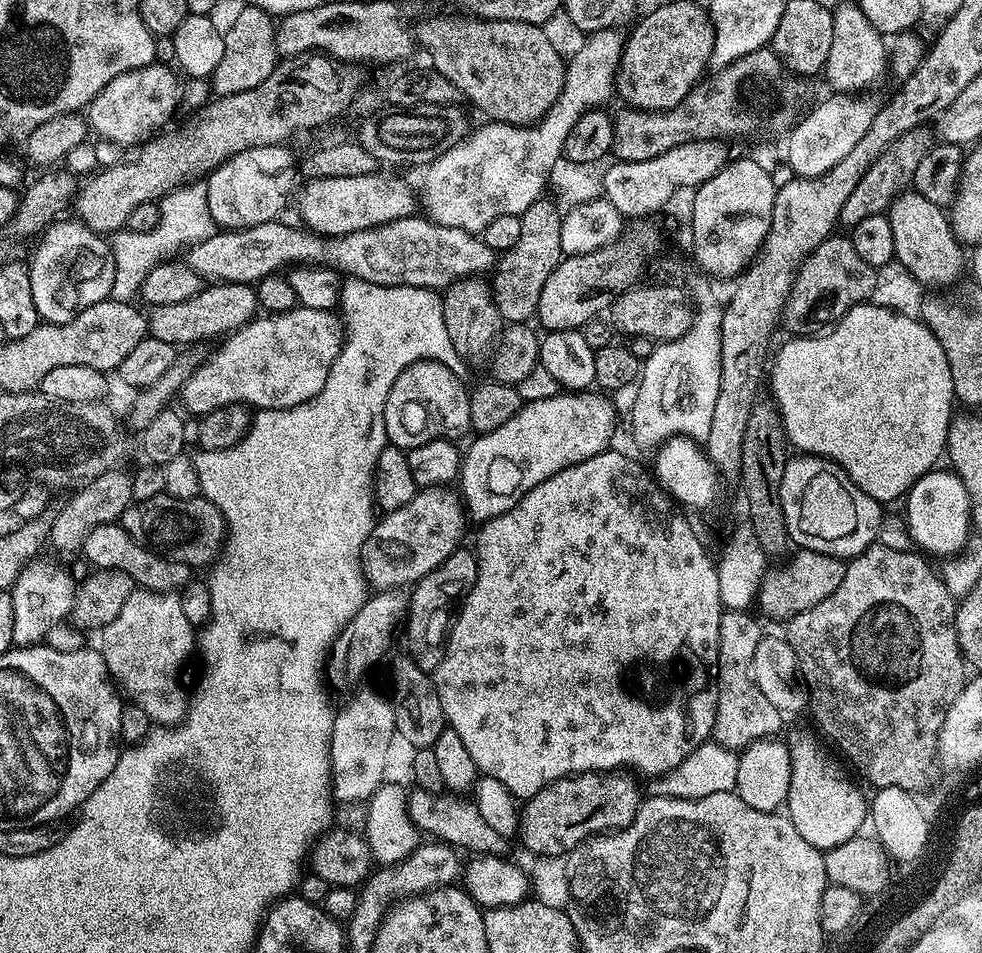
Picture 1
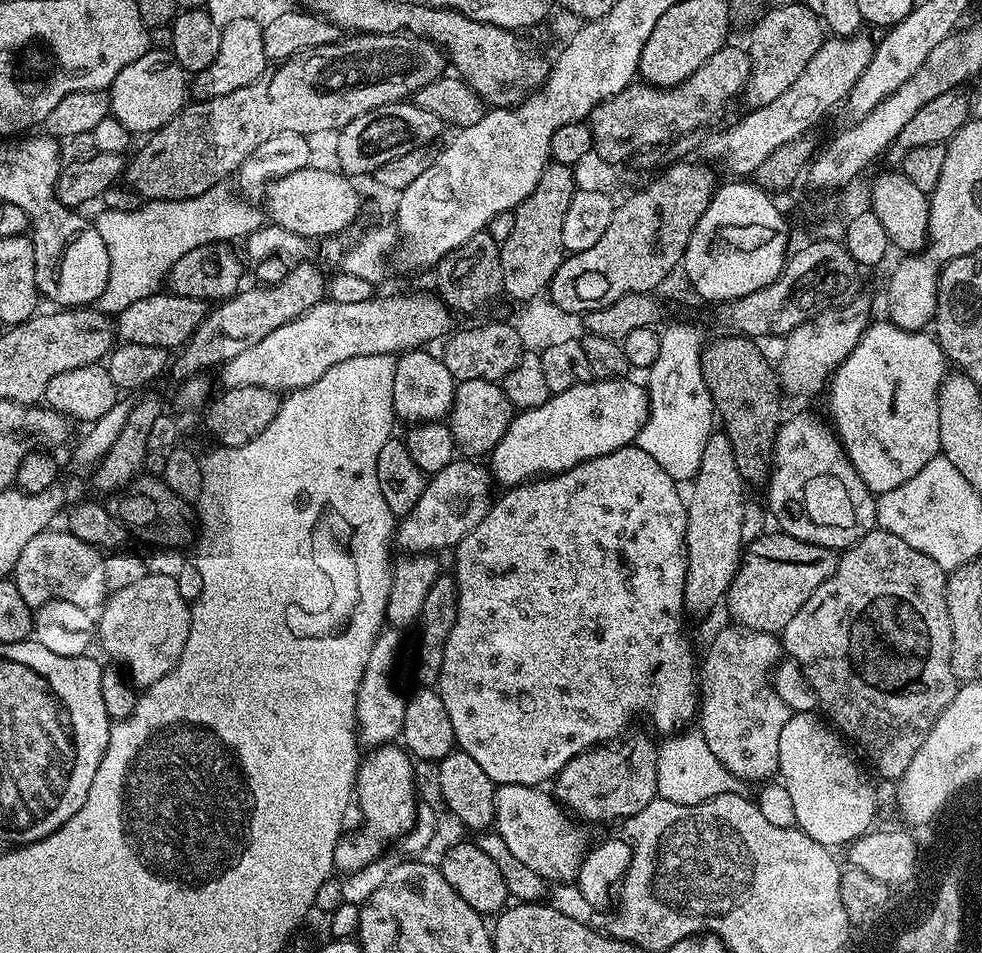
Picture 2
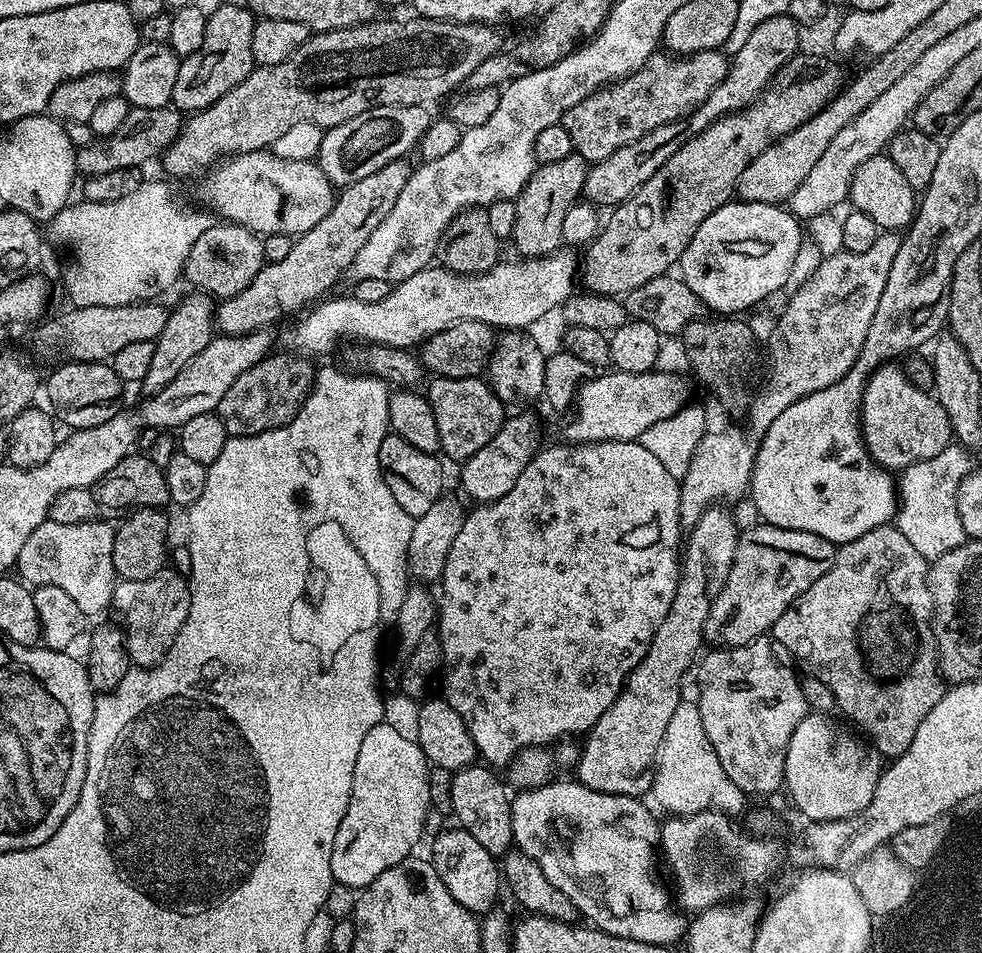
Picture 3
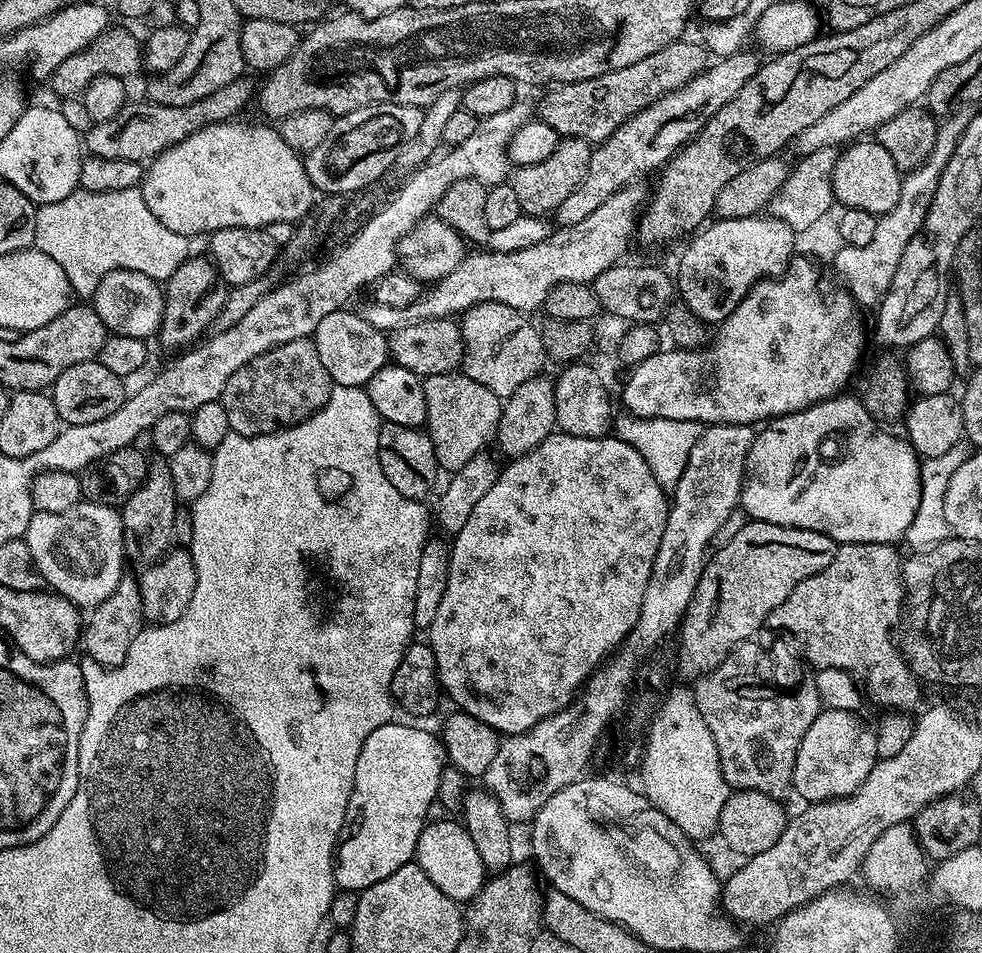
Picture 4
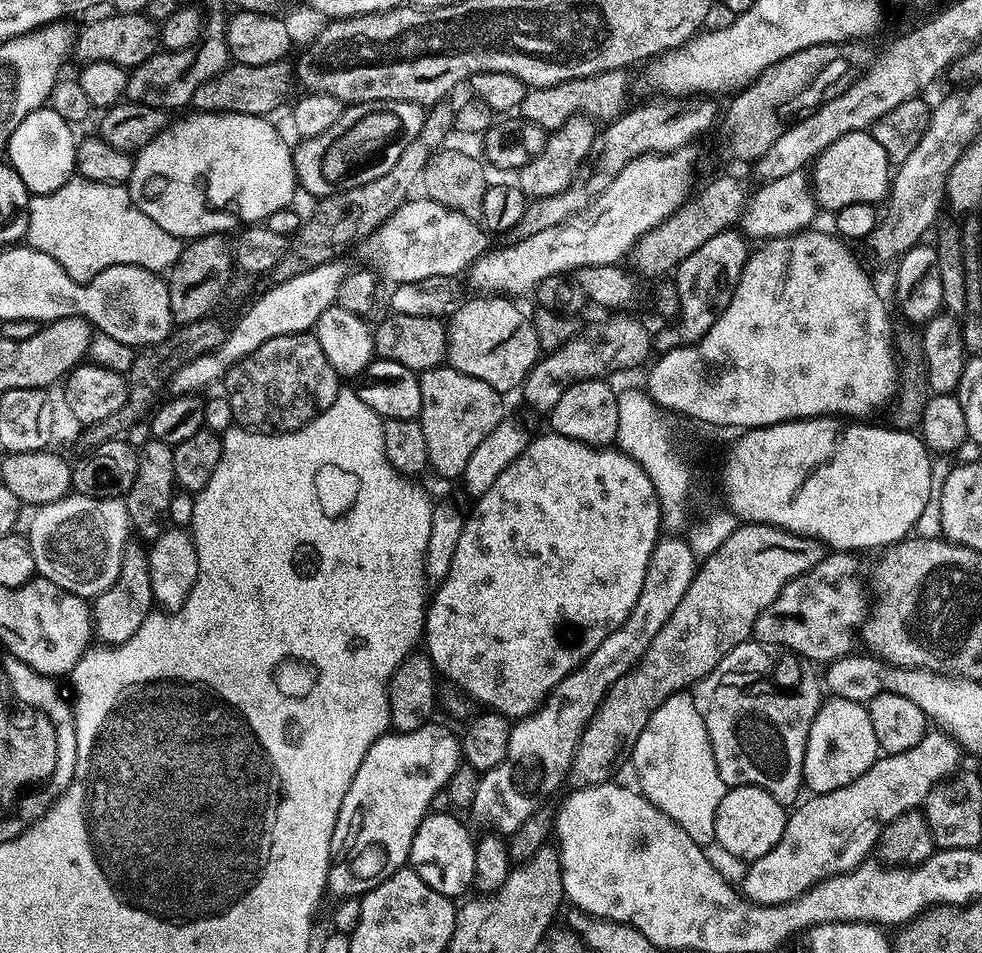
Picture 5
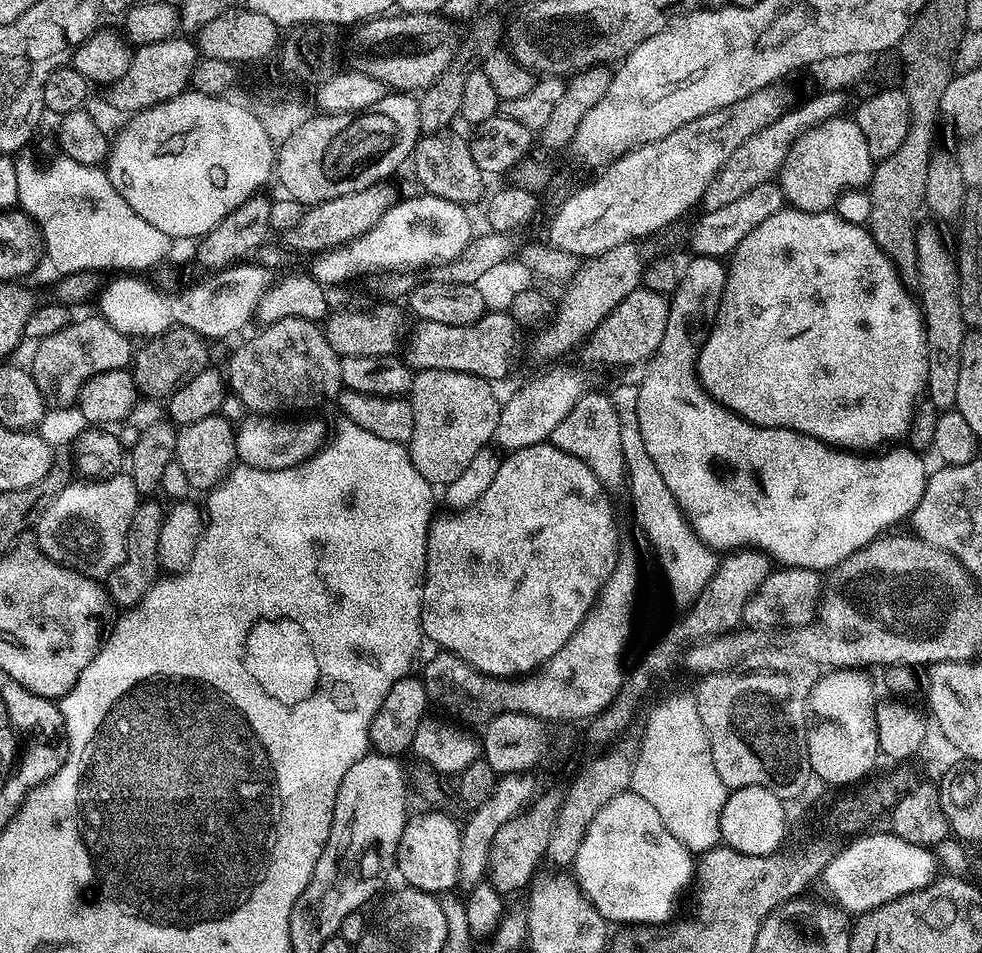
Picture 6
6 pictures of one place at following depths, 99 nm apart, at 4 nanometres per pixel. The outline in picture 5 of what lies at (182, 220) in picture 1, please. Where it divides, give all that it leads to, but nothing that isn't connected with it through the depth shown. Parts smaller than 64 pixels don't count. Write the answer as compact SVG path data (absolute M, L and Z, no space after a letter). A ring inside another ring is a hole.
M73 175L58 190L45 196L32 196L28 202L30 222L28 223L27 243L42 254L50 254L70 278L87 284L89 280L102 274L102 270L129 264L139 268L148 268L157 274L171 269L180 257L182 241L179 236L166 234L158 222L146 218L142 210L130 198L127 187L122 184L107 184L106 182L90 182L84 176Z

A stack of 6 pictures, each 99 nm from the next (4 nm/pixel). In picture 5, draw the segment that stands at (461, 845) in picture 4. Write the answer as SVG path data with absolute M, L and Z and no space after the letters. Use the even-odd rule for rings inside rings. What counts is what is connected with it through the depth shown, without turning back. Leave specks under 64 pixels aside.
M433 812L424 817L414 834L414 842L410 846L408 864L430 886L430 890L438 890L438 894L449 898L463 897L464 891L473 887L474 858L477 841L468 833L468 828L449 812Z

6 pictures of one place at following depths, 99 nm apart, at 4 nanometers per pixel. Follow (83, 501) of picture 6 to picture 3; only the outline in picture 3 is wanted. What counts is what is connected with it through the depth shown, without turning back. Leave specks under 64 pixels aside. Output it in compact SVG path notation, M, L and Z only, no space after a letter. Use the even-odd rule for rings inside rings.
M97 518L86 522L54 522L44 520L18 554L14 565L19 579L28 586L38 586L66 591L74 598L85 617L96 616L112 603L112 595L118 583L114 570L114 528Z

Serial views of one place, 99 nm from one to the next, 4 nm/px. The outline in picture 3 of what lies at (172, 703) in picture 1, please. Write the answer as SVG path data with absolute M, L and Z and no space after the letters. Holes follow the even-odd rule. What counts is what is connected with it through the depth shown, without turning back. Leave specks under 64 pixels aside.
M173 570L159 572L154 578L145 580L120 580L112 595L111 607L116 608L120 615L119 623L124 629L124 641L128 647L128 659L137 668L153 668L164 660L164 655L170 650L178 630L186 622L186 614L190 614L190 594L192 593L189 581Z

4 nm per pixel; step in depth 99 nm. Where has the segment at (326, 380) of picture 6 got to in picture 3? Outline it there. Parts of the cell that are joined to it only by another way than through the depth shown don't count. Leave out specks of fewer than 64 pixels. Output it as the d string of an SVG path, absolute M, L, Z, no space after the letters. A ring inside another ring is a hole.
M270 354L234 380L219 403L217 415L229 437L250 437L289 424L315 384L316 368L309 359L296 354Z

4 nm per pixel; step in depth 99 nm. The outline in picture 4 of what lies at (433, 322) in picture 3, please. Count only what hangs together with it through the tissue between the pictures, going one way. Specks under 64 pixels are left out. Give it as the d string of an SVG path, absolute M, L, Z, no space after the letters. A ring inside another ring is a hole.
M629 186L618 190L618 194L614 194L606 202L602 202L602 206L598 206L598 210L594 210L594 214L582 218L582 222L565 228L557 227L556 232L550 233L545 240L540 240L537 244L528 244L525 248L514 249L513 252L476 250L473 251L476 252L473 256L472 253L465 255L464 260L456 269L451 270L450 274L446 274L431 286L425 287L421 291L420 297L410 306L395 308L372 302L369 303L368 309L363 309L362 314L366 318L366 322L370 322L370 326L374 326L385 334L394 331L399 324L409 320L434 320L437 316L456 318L482 302L500 302L519 312L532 314L535 308L536 311L543 309L546 294L550 294L550 290L554 290L554 286L558 286L562 282L591 285L592 281L598 278L598 274L602 274L602 270L612 267L623 257L620 255L627 250L628 239L633 239L638 223L638 213L645 200L646 192L643 192L640 186Z

